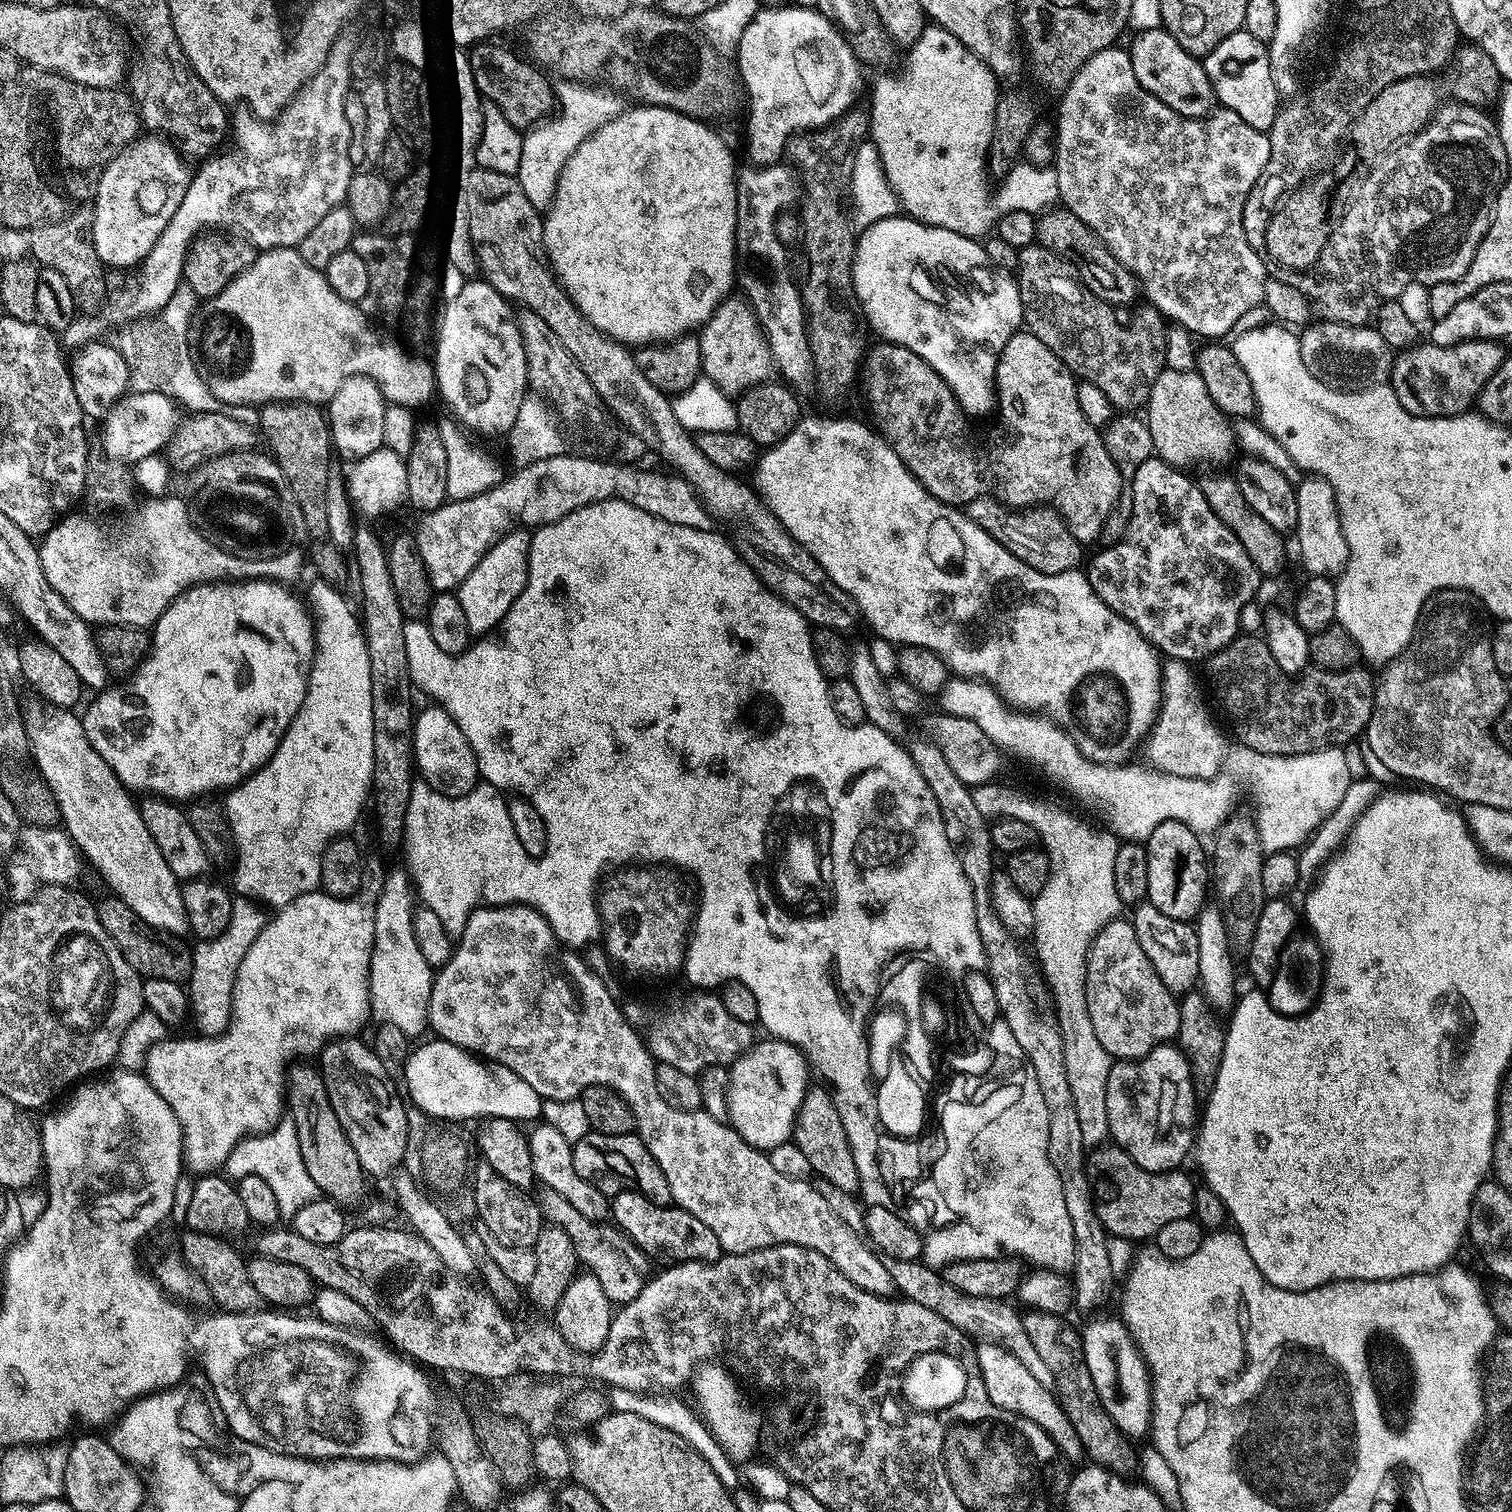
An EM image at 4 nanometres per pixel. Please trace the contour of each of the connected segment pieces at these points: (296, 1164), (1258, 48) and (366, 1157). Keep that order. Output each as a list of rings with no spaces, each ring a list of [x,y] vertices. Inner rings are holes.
[[[291,1118],[281,1119],[280,1123],[269,1132],[240,1140],[230,1154],[226,1172],[232,1178],[257,1176],[264,1179],[270,1190],[274,1190],[274,1198],[278,1198],[278,1206],[286,1210],[289,1217],[296,1216],[298,1210],[306,1206],[306,1202],[317,1199],[318,1196],[314,1178],[310,1178],[306,1170],[306,1162],[302,1162],[302,1150],[298,1146],[298,1130]]]
[[[1243,30],[1235,32],[1230,34],[1230,38],[1218,42],[1218,46],[1214,46],[1214,50],[1203,57],[1202,63],[1212,89],[1216,91],[1217,101],[1238,114],[1246,126],[1254,126],[1254,130],[1259,132],[1268,132],[1274,122],[1277,96],[1265,41],[1254,38],[1254,34]]]
[[[336,1038],[325,1044],[318,1056],[318,1061],[320,1060],[320,1064],[318,1063],[318,1071],[326,1082],[326,1094],[330,1098],[330,1106],[334,1106],[334,1114],[338,1114],[338,1122],[342,1122],[342,1130],[346,1130],[346,1138],[350,1138],[350,1146],[354,1146],[354,1154],[358,1154],[358,1162],[364,1167],[365,1173],[367,1173],[369,1177],[385,1176],[385,1178],[388,1178],[399,1169],[396,1167],[403,1162],[404,1156],[407,1157],[409,1155],[408,1108],[406,1107],[406,1103],[404,1104],[405,1097],[402,1095],[402,1092],[402,1097],[400,1097],[400,1092],[396,1089],[395,1082],[392,1081],[395,1080],[393,1073],[389,1072],[388,1067],[376,1057],[375,1051],[373,1051],[369,1045],[367,1048],[362,1041],[356,1039],[360,1038]]]

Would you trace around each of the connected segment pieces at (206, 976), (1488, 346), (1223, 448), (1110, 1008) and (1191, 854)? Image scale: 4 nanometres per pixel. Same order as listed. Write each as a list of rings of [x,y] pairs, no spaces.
[[[235,897],[232,902],[230,923],[222,935],[195,943],[192,953],[191,978],[186,991],[191,1011],[196,1016],[196,1032],[201,1036],[220,1036],[232,1021],[232,995],[236,989],[238,966],[246,951],[254,944],[268,921],[265,909],[249,897]]]
[[[1463,340],[1454,346],[1413,343],[1390,360],[1390,383],[1398,402],[1415,416],[1463,416],[1477,401],[1482,386],[1490,382],[1506,352],[1493,340]]]
[[[1161,369],[1151,388],[1146,405],[1146,423],[1150,430],[1153,451],[1168,465],[1185,469],[1194,464],[1218,466],[1226,463],[1236,450],[1231,419],[1217,410],[1206,391],[1206,384],[1195,369]]]
[[[1131,919],[1111,920],[1092,940],[1092,951],[1088,954],[1088,1009],[1098,1040],[1116,1060],[1141,1060],[1150,1054],[1150,1050],[1175,1041],[1180,1035],[1177,997],[1162,986],[1162,978],[1158,978],[1154,966],[1150,966],[1150,958],[1146,958],[1146,950],[1142,950],[1142,945],[1138,943],[1138,934]]]
[[[1181,820],[1162,822],[1146,841],[1150,862],[1150,886],[1147,903],[1152,904],[1166,918],[1191,921],[1205,907],[1204,895],[1210,892],[1210,860],[1206,848],[1200,845],[1201,837]]]

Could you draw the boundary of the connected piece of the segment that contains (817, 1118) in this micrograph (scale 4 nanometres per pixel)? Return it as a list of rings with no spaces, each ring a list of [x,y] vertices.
[[[809,1086],[804,1092],[802,1106],[796,1115],[794,1143],[802,1154],[806,1154],[812,1166],[813,1173],[834,1182],[840,1190],[855,1193],[860,1186],[858,1170],[854,1162],[852,1147],[848,1141],[846,1126],[842,1126],[840,1107],[834,1102],[831,1091],[827,1087]]]

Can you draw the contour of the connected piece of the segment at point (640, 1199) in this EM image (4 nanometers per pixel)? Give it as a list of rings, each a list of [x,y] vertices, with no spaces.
[[[629,1190],[611,1197],[610,1216],[615,1227],[634,1241],[637,1248],[649,1258],[657,1256],[660,1260],[668,1260],[664,1262],[693,1260],[712,1264],[722,1255],[718,1237],[714,1235],[714,1230],[710,1230],[710,1226],[698,1222],[698,1218],[694,1218],[694,1214],[685,1208],[655,1204],[640,1192]]]

